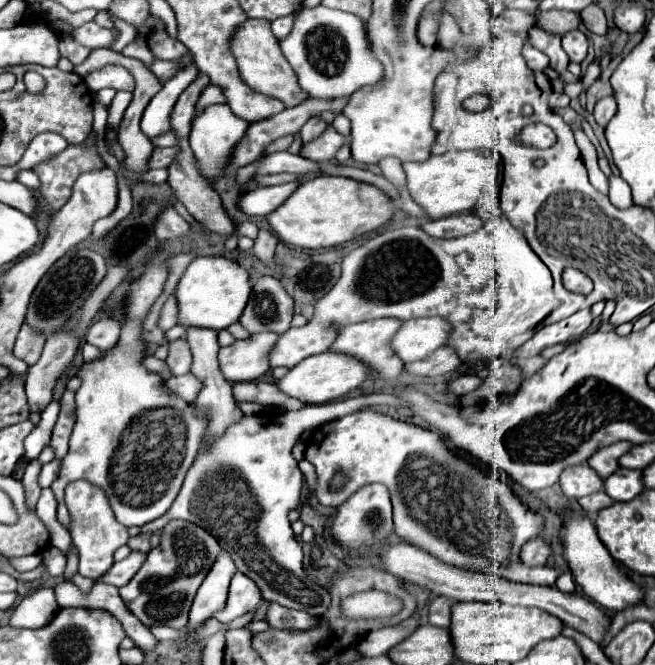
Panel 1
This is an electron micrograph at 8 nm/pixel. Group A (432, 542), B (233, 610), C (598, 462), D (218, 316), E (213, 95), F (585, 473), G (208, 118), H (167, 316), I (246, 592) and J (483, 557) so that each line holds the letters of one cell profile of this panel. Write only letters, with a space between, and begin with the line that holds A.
A J
B I
C
D
E
F
G
H

